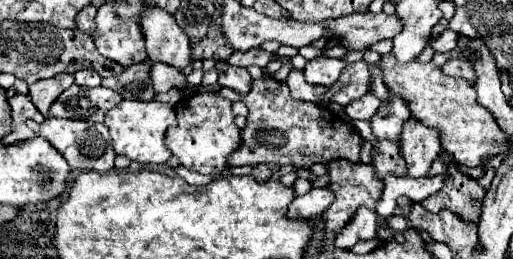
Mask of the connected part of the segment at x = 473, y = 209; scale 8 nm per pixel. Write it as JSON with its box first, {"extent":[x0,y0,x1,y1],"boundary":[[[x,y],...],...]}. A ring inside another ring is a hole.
{"extent":[422,166,486,222],"boundary":[[[448,166],[448,174],[450,178],[444,182],[444,186],[422,204],[430,212],[440,212],[442,208],[456,210],[456,214],[460,214],[460,218],[468,218],[468,222],[480,218],[486,190],[470,176],[458,172],[454,166]]]}

